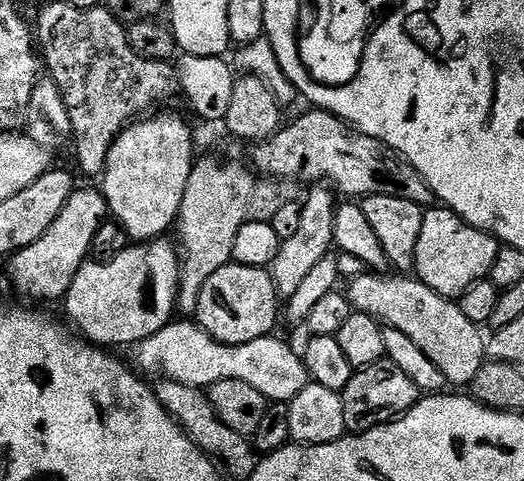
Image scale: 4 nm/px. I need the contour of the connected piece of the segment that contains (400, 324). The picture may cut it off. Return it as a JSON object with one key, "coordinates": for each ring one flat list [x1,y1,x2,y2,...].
{"coordinates":[[363,274,353,277,349,284,350,289,345,289,344,295,349,300,353,311,367,312,385,327,395,328,405,337,412,339,416,346,443,372,447,385,473,385,476,374,480,374,483,364,488,360,486,340,484,335,482,336,483,329,477,324,468,322,464,310,460,310,458,303,451,297,436,294,436,290,428,287,423,280,411,278,406,274]]}

